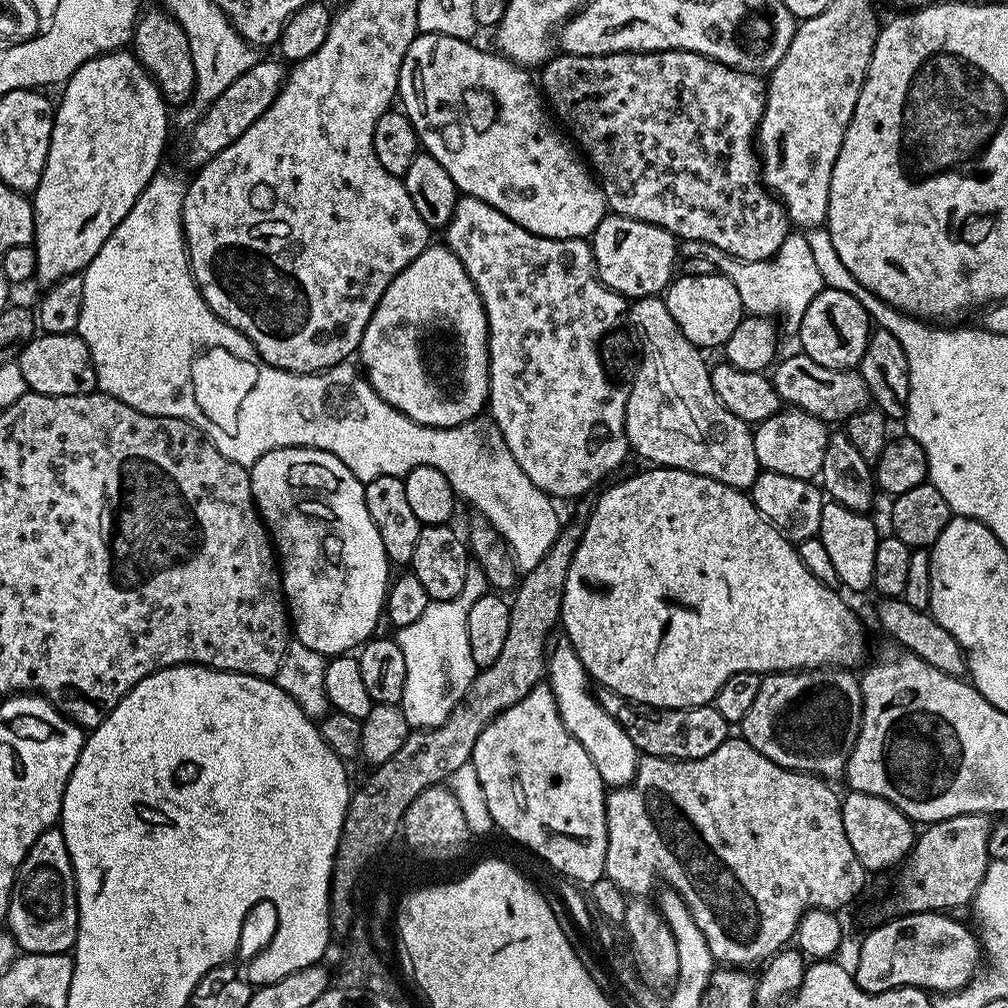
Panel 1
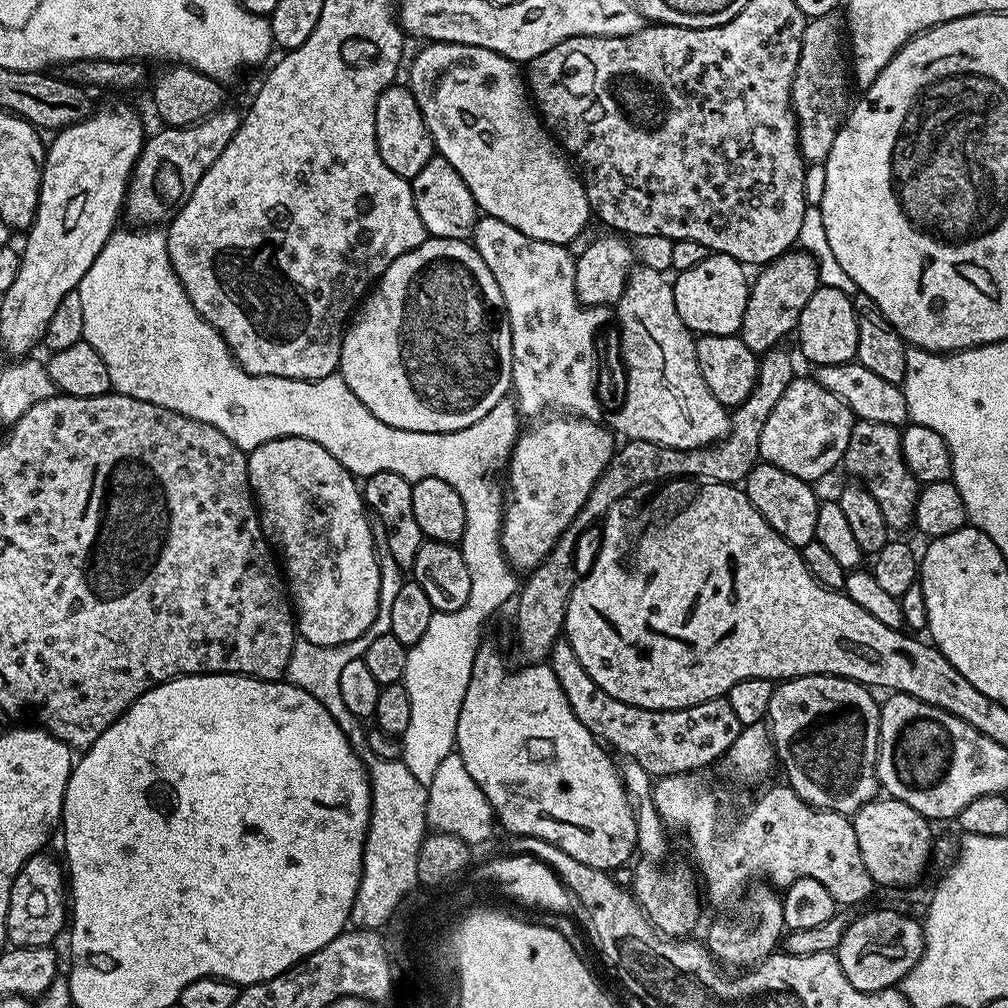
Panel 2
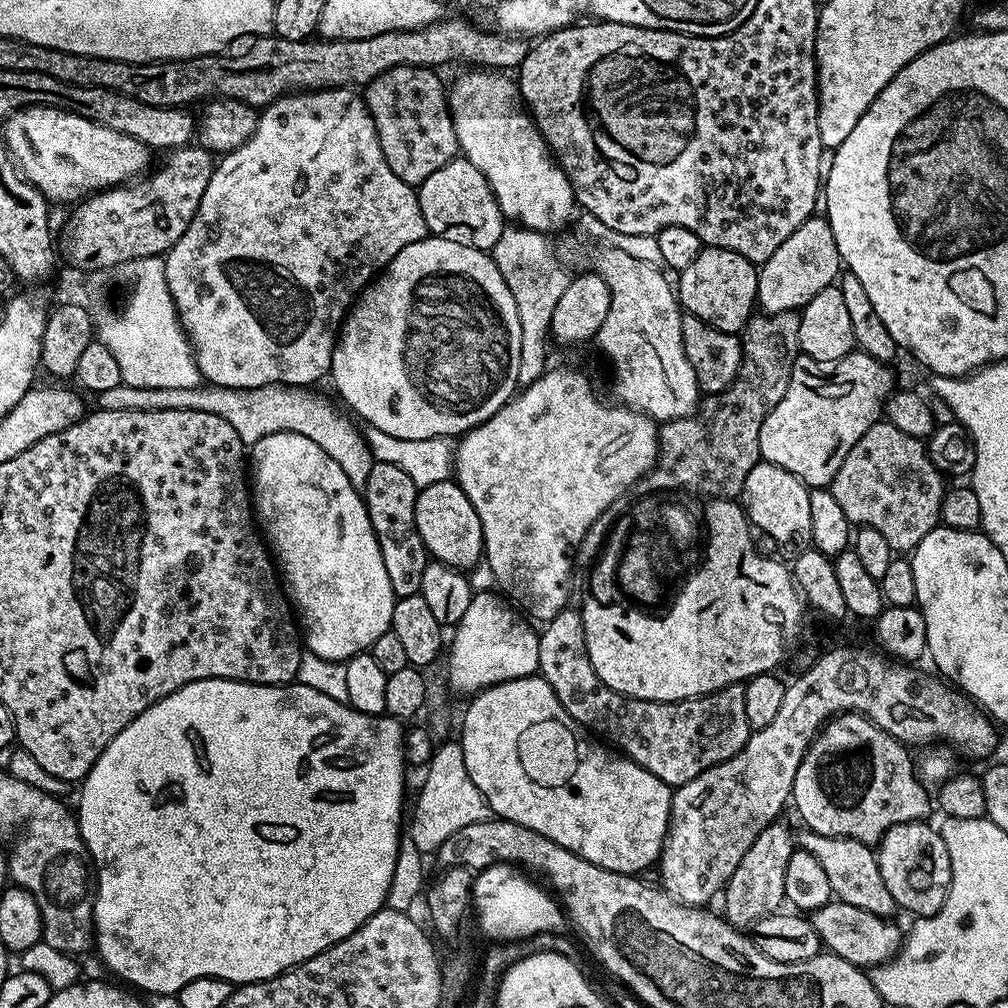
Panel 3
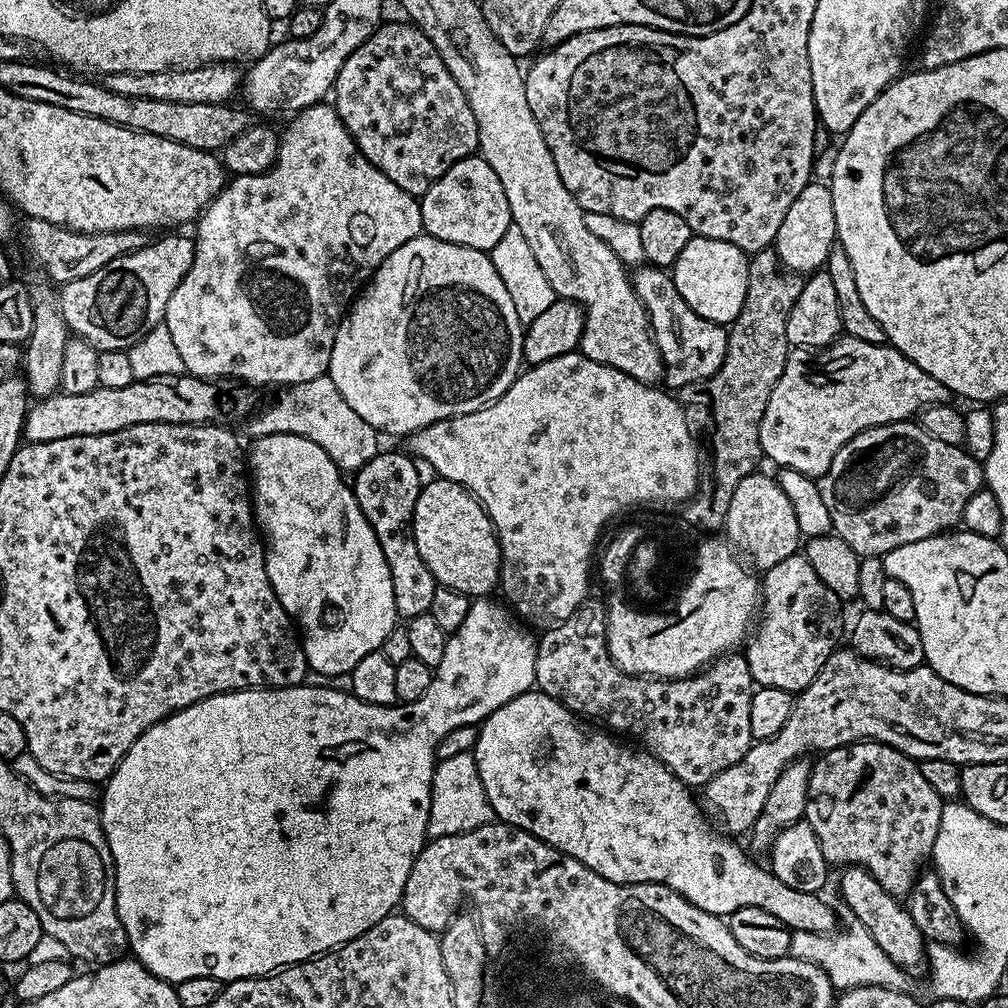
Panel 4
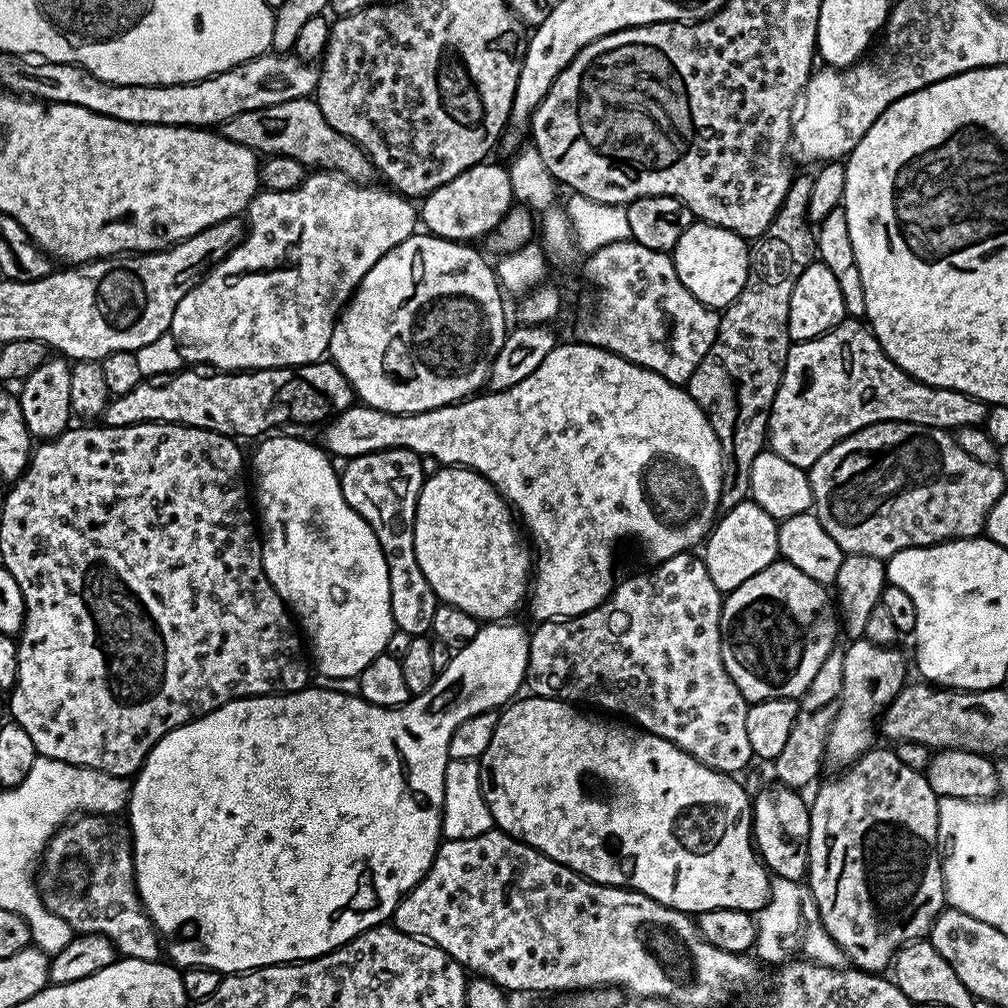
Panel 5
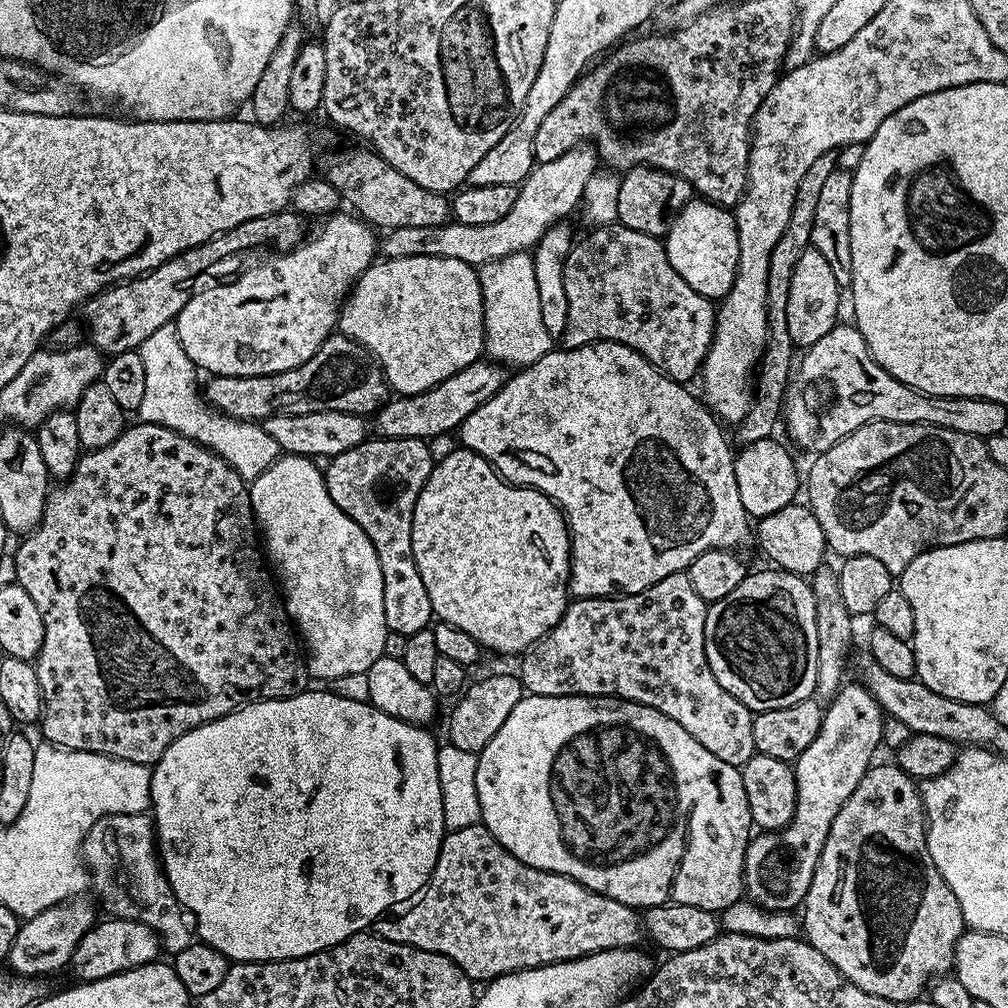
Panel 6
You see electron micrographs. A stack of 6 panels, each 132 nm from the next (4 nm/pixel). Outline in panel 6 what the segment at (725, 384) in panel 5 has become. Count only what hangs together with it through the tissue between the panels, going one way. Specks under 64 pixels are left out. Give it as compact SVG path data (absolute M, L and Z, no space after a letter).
M837 149L826 151L802 174L802 181L798 184L798 191L795 194L793 209L790 212L790 220L786 224L786 230L783 231L782 238L778 240L778 245L774 246L771 251L770 272L767 275L767 296L768 296L768 347L764 349L764 355L758 365L758 371L754 376L754 399L752 408L746 414L746 418L741 420L735 429L736 436L740 439L741 445L753 444L759 440L767 440L773 435L772 432L782 420L782 409L786 403L788 394L788 386L794 375L794 356L792 360L792 352L794 353L794 345L788 327L786 326L786 301L789 298L790 275L794 272L795 263L802 256L802 251L810 246L811 227L814 226L815 206L819 201L819 192L822 191L824 183L830 178L830 174L837 171L839 164L837 162Z

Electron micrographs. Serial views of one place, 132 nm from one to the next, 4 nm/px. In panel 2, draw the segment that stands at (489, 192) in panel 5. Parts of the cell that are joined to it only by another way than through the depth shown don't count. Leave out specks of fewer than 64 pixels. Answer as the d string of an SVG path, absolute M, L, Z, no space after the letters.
M433 154L410 183L418 218L422 218L422 226L429 237L437 240L468 240L471 237L476 229L478 209L466 182L462 182L462 174L458 174L446 158Z

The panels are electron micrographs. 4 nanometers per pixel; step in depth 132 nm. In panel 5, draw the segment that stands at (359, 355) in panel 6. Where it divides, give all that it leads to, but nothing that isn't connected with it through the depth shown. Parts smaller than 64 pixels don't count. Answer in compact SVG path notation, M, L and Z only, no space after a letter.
M327 359L297 368L257 368L254 372L213 371L203 376L200 370L181 370L171 375L141 379L130 394L112 396L102 420L109 428L131 424L185 424L217 432L223 436L263 437L279 424L316 424L353 407L350 382Z

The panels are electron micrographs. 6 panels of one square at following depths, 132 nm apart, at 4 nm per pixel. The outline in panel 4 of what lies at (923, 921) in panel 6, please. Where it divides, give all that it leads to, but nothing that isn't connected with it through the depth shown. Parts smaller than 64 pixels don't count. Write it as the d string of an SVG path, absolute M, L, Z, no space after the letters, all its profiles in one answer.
M861 740L825 752L813 763L804 814L829 865L864 868L889 894L904 898L920 879L923 864L929 863L943 809L940 796L922 778L917 761L875 740Z

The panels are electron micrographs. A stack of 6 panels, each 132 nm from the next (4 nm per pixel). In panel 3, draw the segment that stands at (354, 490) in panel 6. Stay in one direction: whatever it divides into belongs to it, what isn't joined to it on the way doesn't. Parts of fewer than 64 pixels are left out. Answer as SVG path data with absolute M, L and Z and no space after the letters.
M376 462L362 493L372 529L382 550L382 562L386 562L386 575L390 577L390 586L397 598L420 595L422 570L426 570L430 559L414 518L417 491L418 486L410 474L398 470L398 466L393 464Z

